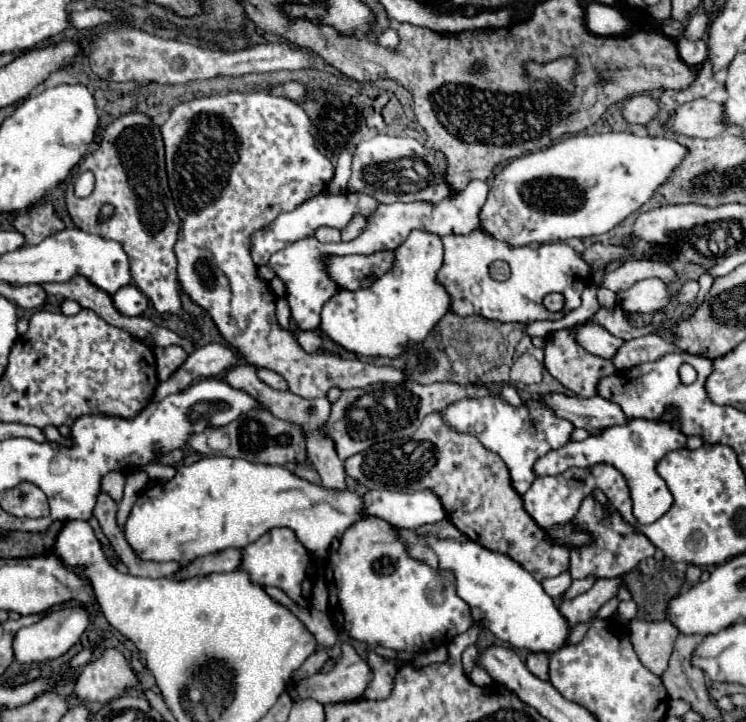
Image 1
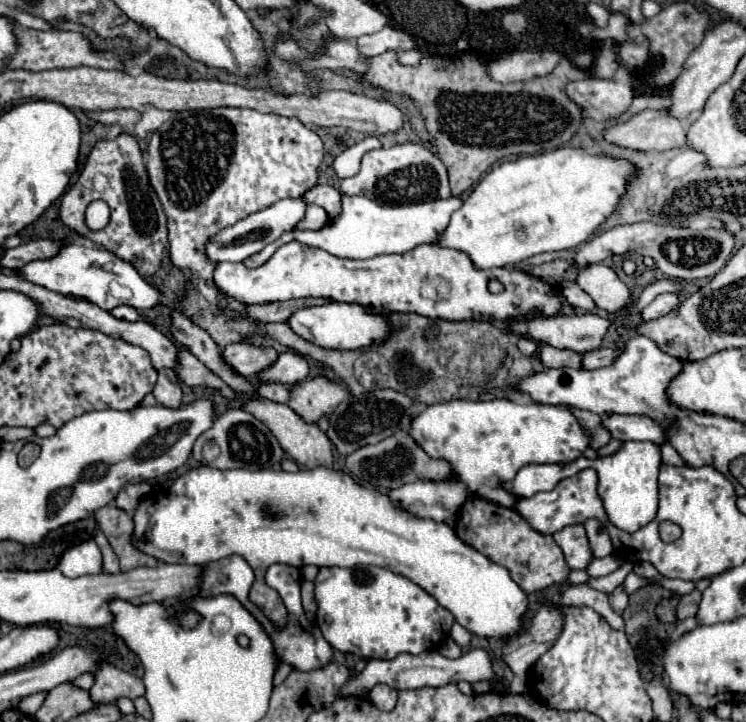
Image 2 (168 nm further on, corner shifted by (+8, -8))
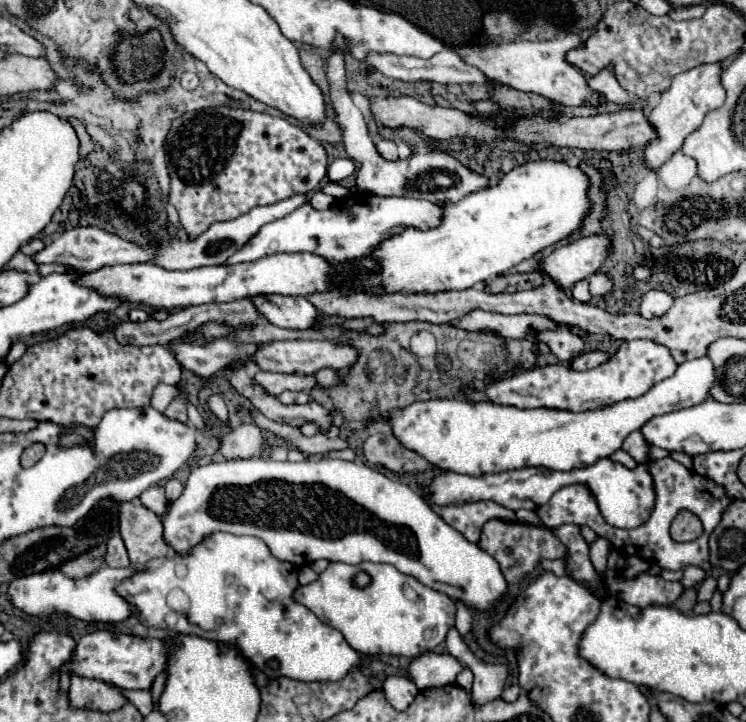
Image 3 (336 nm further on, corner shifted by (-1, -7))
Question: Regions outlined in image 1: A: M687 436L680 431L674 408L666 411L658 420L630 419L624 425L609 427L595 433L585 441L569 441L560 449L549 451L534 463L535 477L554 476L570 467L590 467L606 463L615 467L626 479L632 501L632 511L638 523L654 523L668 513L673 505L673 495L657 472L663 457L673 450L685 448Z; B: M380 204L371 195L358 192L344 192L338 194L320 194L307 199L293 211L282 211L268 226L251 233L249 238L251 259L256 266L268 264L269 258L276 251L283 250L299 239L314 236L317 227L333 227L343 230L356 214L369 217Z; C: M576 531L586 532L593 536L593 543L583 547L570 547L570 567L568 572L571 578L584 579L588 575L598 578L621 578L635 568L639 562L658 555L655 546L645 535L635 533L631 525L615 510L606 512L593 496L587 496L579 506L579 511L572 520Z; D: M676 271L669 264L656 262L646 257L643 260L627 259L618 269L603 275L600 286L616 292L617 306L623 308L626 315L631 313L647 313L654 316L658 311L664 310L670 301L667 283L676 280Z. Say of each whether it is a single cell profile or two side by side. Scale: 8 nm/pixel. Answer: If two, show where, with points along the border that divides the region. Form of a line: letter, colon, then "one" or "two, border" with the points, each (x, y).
A: one
B: one
C: one
D: two, border (666, 283), (661, 278), (648, 277), (637, 280), (623, 290), (615, 291)

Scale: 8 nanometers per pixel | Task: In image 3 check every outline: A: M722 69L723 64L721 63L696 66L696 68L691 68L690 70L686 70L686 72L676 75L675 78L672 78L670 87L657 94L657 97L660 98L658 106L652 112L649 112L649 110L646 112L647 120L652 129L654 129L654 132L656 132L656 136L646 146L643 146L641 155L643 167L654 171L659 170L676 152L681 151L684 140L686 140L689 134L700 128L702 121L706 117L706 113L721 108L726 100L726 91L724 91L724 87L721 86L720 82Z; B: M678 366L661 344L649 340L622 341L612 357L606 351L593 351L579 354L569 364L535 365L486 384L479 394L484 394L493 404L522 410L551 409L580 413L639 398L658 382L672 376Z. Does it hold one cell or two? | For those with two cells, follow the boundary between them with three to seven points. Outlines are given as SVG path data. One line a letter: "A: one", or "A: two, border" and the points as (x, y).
A: one
B: two, border (609, 357), (596, 367), (581, 371), (567, 365)

